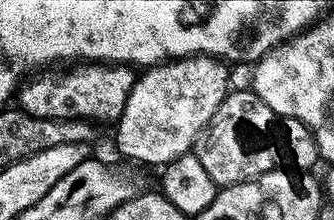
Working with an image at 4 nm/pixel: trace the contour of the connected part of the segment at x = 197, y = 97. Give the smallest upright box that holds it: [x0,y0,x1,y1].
[115,56,231,167]

